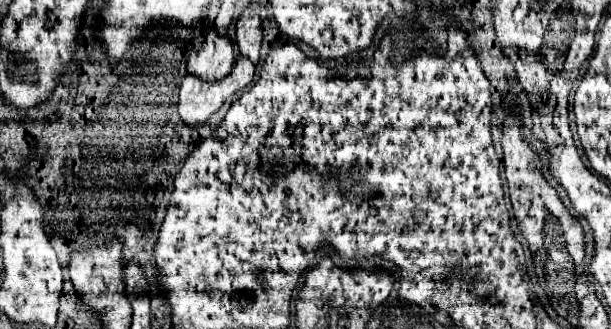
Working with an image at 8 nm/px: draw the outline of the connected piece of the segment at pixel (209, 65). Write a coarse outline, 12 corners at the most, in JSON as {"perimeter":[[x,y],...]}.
{"perimeter":[[209,24],[187,72],[221,80],[235,62],[233,40]]}

